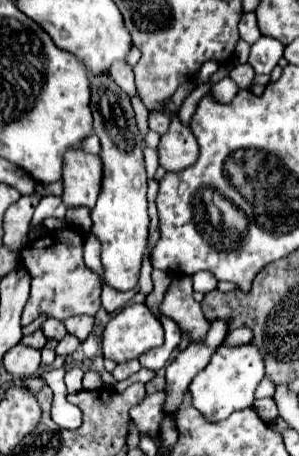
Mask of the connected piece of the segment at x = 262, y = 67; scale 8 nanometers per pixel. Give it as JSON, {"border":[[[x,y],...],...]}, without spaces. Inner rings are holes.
{"border":[[[259,37],[259,41],[251,47],[251,55],[249,55],[249,63],[253,65],[255,73],[271,73],[273,67],[277,65],[277,61],[283,55],[283,43],[279,43],[273,37]]]}

